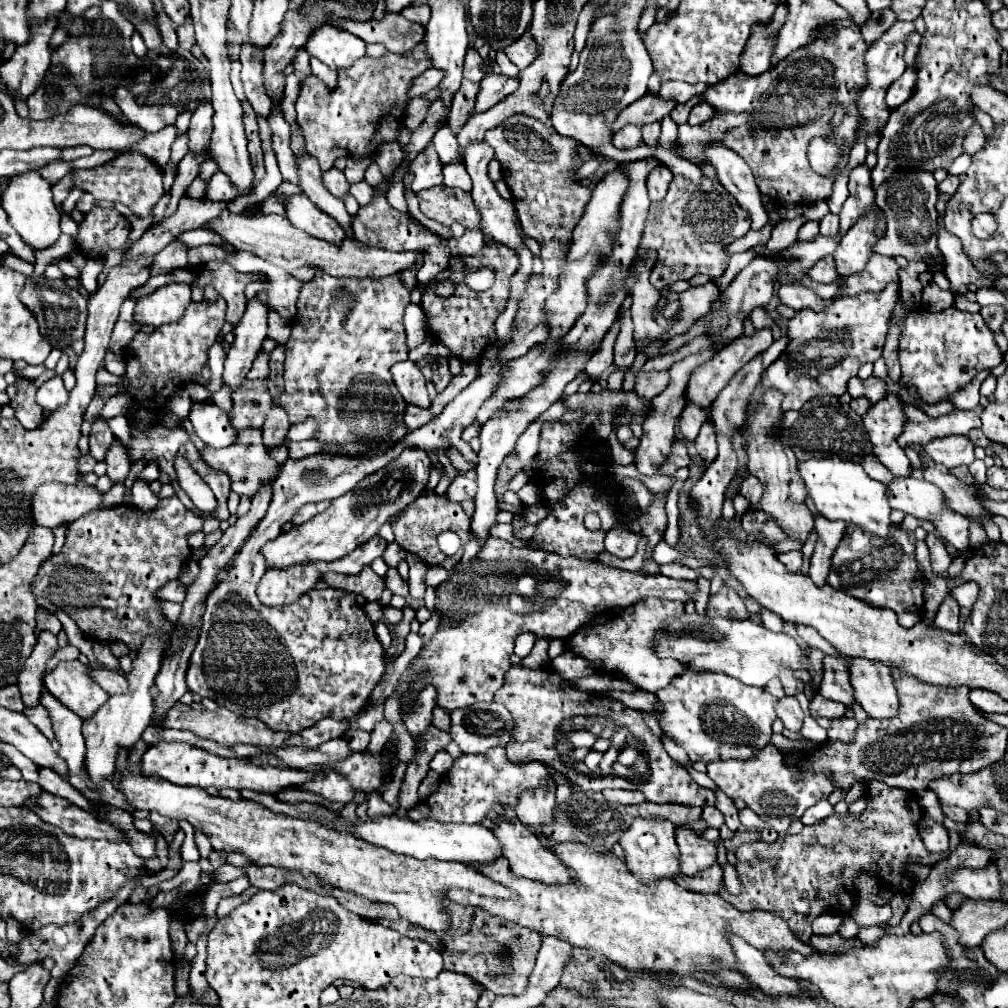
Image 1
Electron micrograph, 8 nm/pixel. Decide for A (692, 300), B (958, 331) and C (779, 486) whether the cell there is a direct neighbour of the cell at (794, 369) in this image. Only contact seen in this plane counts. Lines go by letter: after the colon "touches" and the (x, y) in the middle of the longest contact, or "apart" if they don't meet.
A: apart
B: touches (892, 309)
C: touches (781, 400)

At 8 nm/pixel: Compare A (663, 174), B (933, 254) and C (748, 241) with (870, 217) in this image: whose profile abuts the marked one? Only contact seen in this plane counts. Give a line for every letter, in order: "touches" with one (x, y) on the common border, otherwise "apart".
A: apart
B: touches (875, 244)
C: apart

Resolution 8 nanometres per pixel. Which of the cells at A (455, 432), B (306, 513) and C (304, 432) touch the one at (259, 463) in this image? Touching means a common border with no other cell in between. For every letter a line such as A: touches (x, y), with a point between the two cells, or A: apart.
A: touches (275, 476)
B: apart
C: apart

